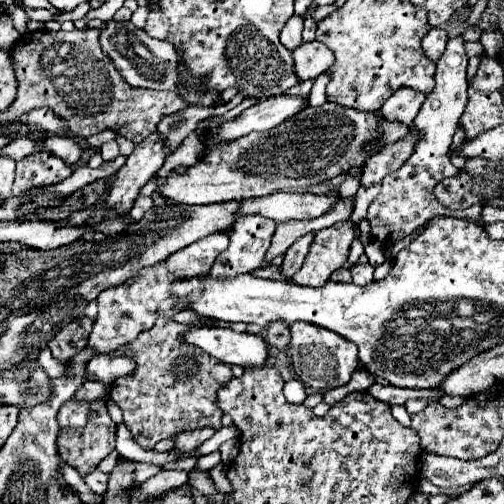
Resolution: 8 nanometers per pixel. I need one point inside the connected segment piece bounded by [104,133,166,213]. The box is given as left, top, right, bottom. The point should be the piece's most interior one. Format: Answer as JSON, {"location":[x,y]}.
{"location":[147,158]}

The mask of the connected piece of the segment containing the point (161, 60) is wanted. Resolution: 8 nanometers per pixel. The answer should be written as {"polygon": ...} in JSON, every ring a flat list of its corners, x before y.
{"polygon":[[108,21,108,27,102,29,100,45,110,55,114,65,120,69,122,77,132,87,174,91,174,87,178,83,176,67,180,63,180,55,178,55,178,49,172,43,160,41,160,39,154,39,154,37,146,35,142,29,136,29,130,21,126,21,126,23]]}

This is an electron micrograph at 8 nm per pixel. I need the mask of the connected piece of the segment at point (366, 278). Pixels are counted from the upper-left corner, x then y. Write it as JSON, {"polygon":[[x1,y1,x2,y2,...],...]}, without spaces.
{"polygon":[[358,263,358,265,354,265,352,269,352,281,356,283,356,285,368,285,368,283,372,283,374,279,372,279,372,273,374,273,374,265,370,265,370,263]]}

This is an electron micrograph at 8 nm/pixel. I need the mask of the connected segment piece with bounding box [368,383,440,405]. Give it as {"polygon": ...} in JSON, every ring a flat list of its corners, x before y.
{"polygon":[[374,383,368,389,368,393,388,405,392,405,392,403,404,405,408,399,434,399,434,397,438,399,440,397,440,393,432,391,432,389,402,389,402,387,392,387,392,385,384,387,380,383]]}

